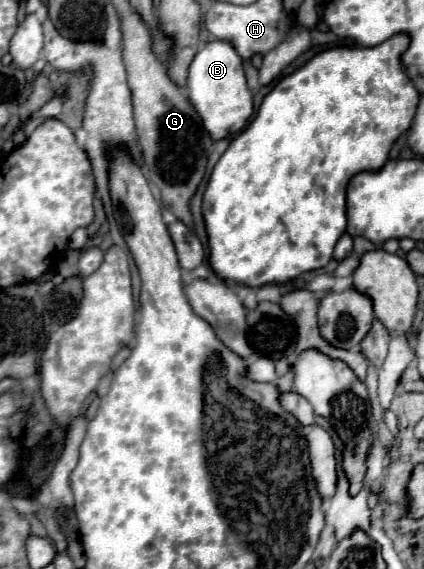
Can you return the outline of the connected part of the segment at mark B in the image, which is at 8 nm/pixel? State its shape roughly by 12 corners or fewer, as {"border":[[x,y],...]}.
{"border":[[210,41],[188,69],[190,103],[220,141],[254,113],[242,59]]}

